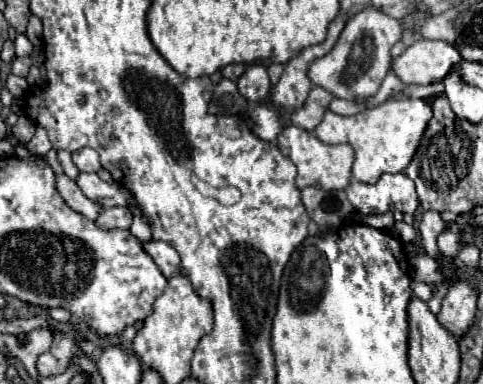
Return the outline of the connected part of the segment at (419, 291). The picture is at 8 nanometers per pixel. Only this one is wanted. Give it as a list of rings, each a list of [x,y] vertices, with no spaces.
[[[416,279],[412,280],[412,289],[414,294],[423,301],[428,301],[434,296],[434,293],[429,285]]]

